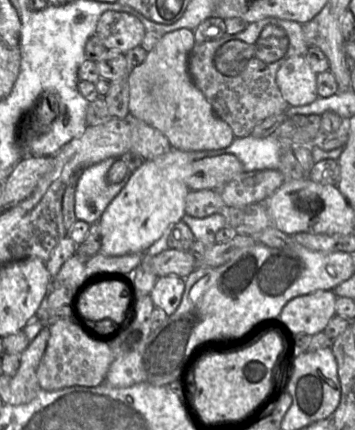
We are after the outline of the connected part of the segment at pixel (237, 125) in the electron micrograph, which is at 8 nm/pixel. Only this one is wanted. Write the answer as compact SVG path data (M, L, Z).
M267 17L247 24L239 33L196 43L188 56L188 71L196 87L211 104L214 113L231 127L235 137L245 137L262 120L288 108L289 104L276 83L276 74L284 61L292 56L304 56L308 48L302 24Z

